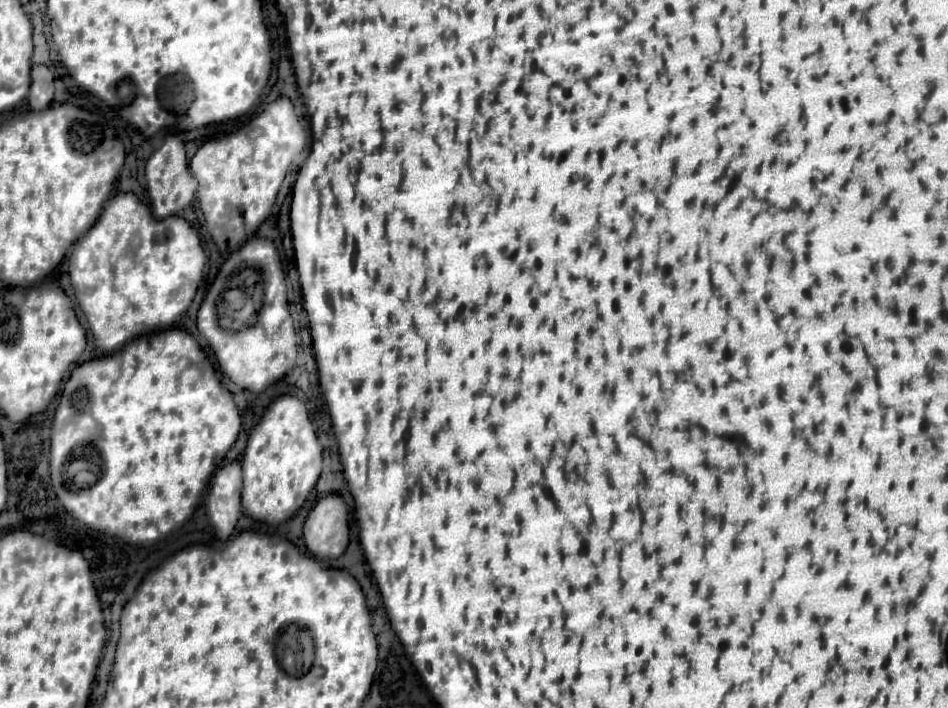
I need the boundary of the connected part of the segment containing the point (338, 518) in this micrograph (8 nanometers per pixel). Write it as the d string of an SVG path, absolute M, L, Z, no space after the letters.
M329 493L317 499L305 521L305 545L319 559L337 559L349 543L347 505L341 495Z

